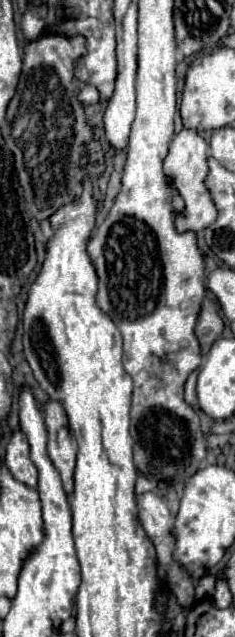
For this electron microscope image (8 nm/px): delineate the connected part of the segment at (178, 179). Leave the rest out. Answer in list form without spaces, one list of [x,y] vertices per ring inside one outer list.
[[[182,129],[170,143],[168,157],[164,159],[164,175],[170,181],[170,185],[180,193],[184,199],[184,211],[174,217],[174,225],[178,233],[198,233],[206,227],[210,227],[216,221],[216,207],[212,203],[210,191],[204,185],[204,177],[208,175],[208,165],[206,165],[206,153],[208,153],[208,143],[192,129]]]

